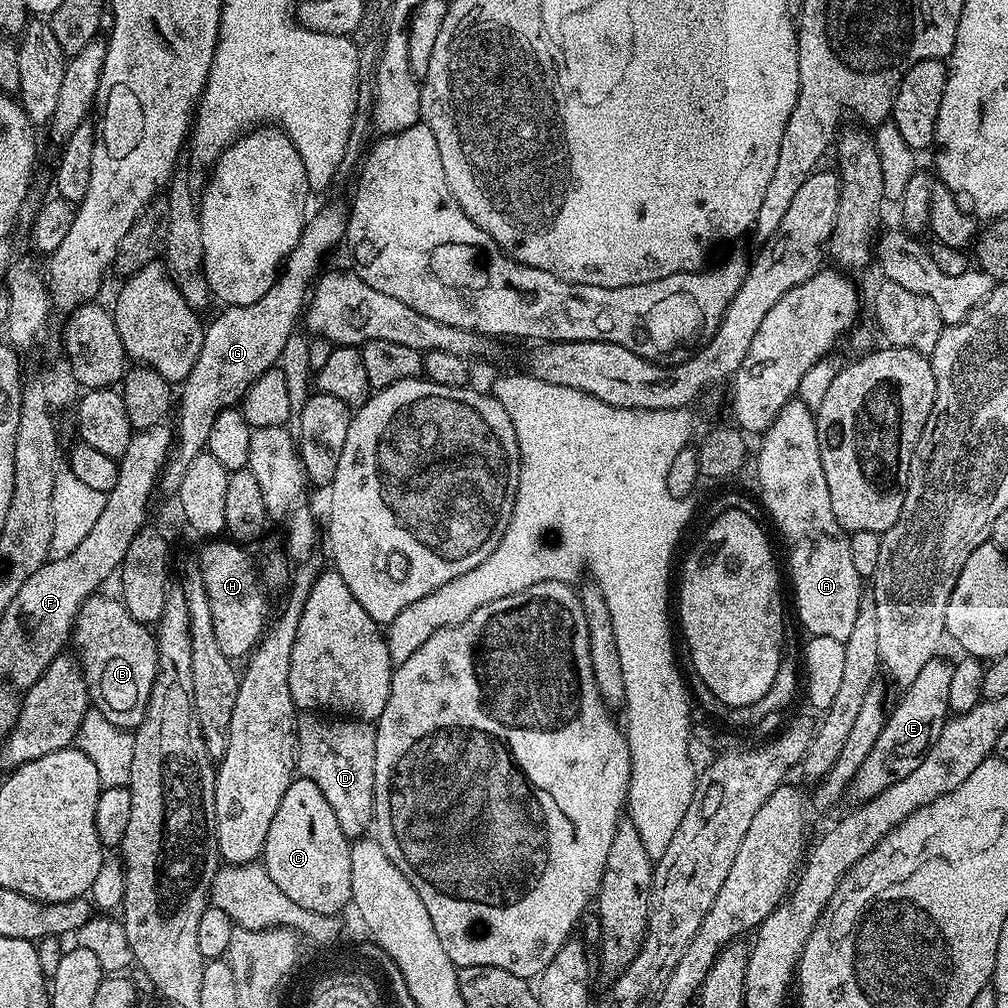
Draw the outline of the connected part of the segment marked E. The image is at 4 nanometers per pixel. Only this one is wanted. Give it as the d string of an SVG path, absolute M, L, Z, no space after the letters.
M937 654L922 666L918 678L910 682L908 688L899 693L900 701L888 714L882 734L878 734L878 742L874 742L874 750L866 754L866 760L854 774L850 792L857 796L857 801L863 802L882 794L894 782L902 782L906 774L914 774L918 766L922 766L922 758L938 742L938 734L942 734L944 723L950 719L948 699L950 698L950 681L954 679L953 661L943 660L943 655Z

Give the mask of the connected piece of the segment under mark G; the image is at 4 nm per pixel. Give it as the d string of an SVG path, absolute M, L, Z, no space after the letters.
M328 204L316 213L307 217L302 234L290 250L284 261L280 275L250 306L228 306L213 318L204 329L202 350L198 354L193 370L182 382L182 396L178 398L178 426L176 425L176 443L174 455L165 465L161 477L161 489L175 493L179 491L189 463L202 451L205 451L210 438L210 426L214 426L214 418L223 408L239 405L248 388L271 368L277 367L282 346L286 346L286 338L297 327L296 319L301 319L310 300L310 289L314 281L321 275L320 259L335 246L339 240L345 239L348 231L348 213L345 205Z

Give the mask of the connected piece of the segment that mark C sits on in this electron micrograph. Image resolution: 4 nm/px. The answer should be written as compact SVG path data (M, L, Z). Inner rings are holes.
M293 779L286 794L282 794L282 806L278 806L270 830L266 830L262 853L263 866L270 878L274 878L278 890L298 902L302 910L327 916L340 914L352 899L351 849L350 837L342 834L342 826L338 826L338 818L334 818L326 794L322 794L314 782Z

